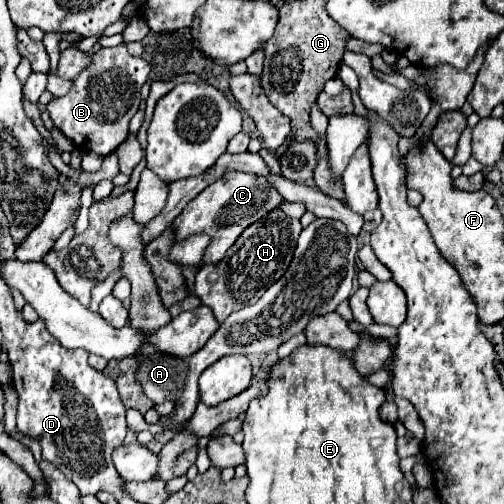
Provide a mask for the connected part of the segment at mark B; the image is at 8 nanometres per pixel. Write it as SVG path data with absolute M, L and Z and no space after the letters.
M123 44L117 48L101 48L93 54L93 64L73 82L71 92L47 104L53 124L61 128L81 152L95 152L99 156L115 152L115 148L127 138L129 120L139 110L141 86L149 72L151 66L141 56L131 56Z

